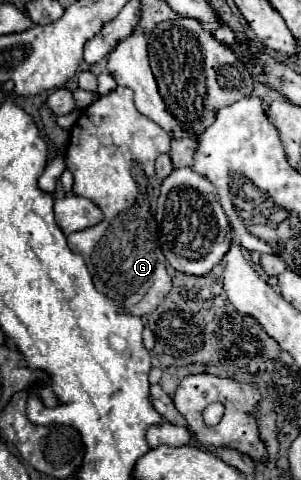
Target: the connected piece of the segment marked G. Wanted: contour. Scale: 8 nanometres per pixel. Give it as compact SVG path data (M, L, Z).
M116 87L112 93L98 97L92 105L82 109L78 123L70 131L70 143L66 149L66 167L74 175L72 191L90 199L104 215L98 225L66 235L68 247L72 253L84 257L94 287L108 299L116 301L122 313L138 317L150 315L172 289L172 279L164 265L166 257L158 245L158 227L154 221L156 197L160 195L160 181L154 173L154 161L160 153L168 153L168 149L170 135L136 109L134 93L128 87Z

